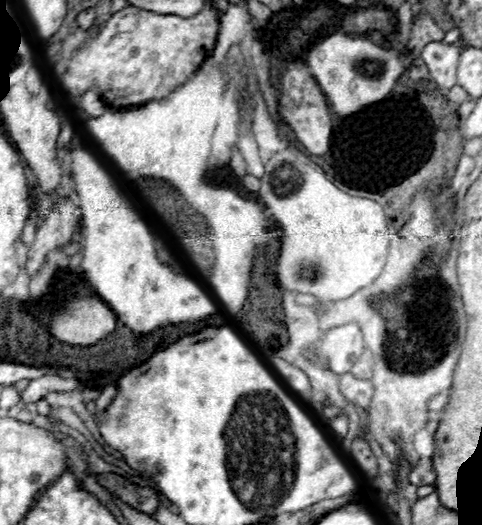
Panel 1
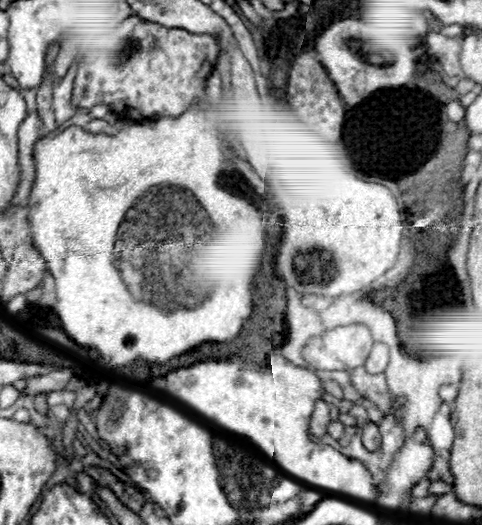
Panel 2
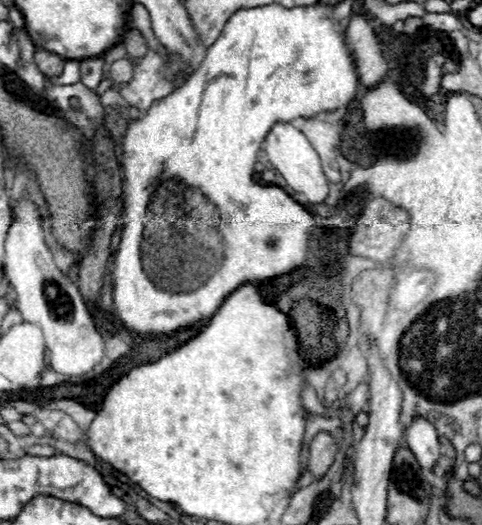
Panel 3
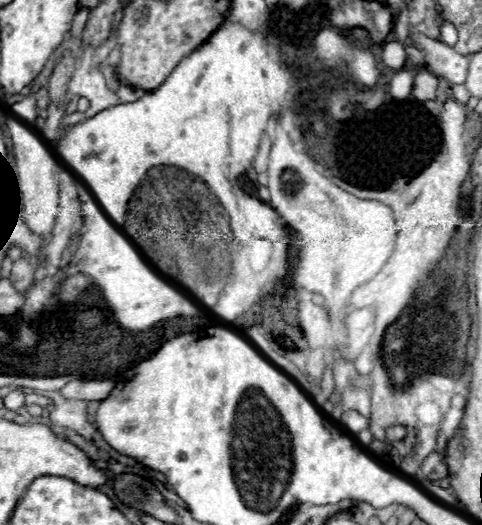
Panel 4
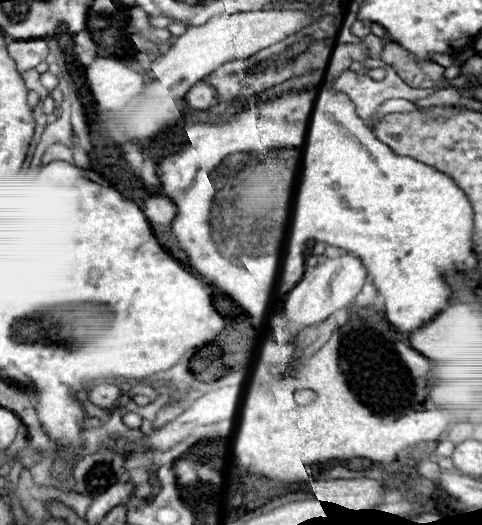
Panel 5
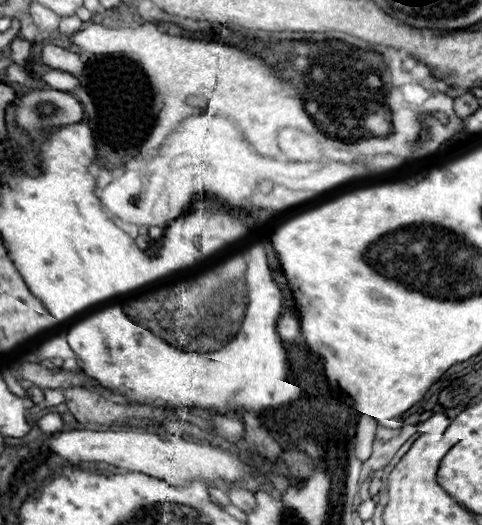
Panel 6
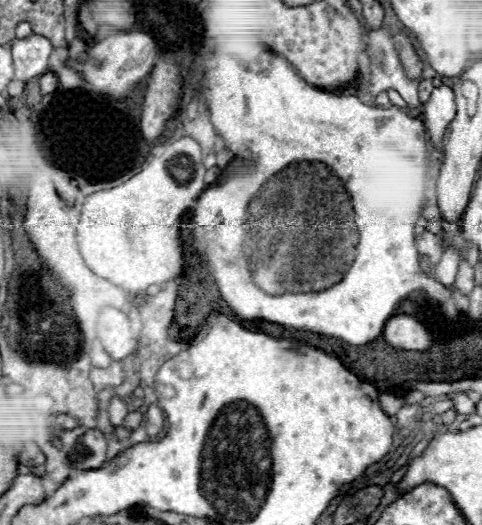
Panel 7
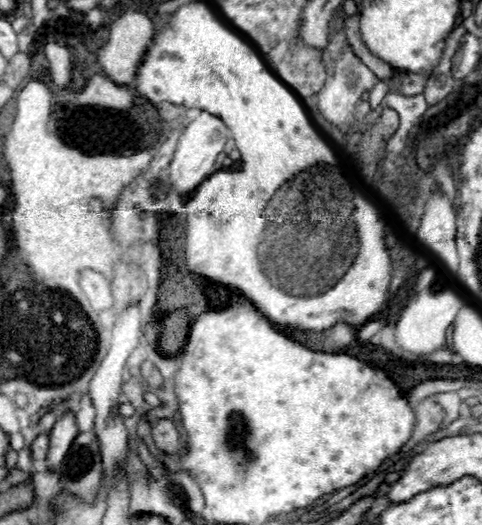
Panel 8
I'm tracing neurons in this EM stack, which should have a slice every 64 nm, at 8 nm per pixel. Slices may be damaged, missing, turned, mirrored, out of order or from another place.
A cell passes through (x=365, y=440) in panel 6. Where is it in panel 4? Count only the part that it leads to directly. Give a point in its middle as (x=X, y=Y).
(x=95, y=390)

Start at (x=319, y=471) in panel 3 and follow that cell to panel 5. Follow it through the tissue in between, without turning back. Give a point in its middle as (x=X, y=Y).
(x=105, y=396)

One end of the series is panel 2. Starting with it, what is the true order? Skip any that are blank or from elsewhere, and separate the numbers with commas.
2, 1, 7, 4, 6, 5, 8, 3

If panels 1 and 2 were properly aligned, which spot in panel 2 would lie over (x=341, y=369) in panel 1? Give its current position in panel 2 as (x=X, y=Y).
(x=353, y=366)

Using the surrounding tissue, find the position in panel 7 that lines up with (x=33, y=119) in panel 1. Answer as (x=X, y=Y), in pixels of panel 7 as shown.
(x=470, y=133)

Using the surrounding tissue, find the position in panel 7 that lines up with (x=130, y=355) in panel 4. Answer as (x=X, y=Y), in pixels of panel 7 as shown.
(x=366, y=370)

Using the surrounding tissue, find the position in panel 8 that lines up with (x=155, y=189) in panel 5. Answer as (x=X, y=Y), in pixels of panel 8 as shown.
(x=363, y=331)

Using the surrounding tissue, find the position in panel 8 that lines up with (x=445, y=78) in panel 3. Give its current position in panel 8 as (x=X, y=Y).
(x=46, y=67)

